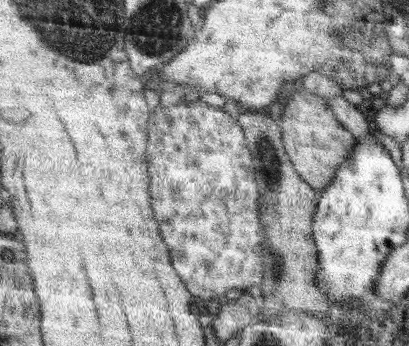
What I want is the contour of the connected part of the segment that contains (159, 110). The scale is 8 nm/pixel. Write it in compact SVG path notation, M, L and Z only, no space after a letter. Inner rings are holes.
M200 100L194 101L186 108L181 105L162 108L159 104L149 120L149 174L152 175L152 206L153 214L157 213L156 219L160 223L161 235L167 242L168 248L172 254L172 266L180 274L181 282L185 283L189 293L193 291L193 297L201 298L201 301L209 301L220 296L225 296L232 289L247 291L247 289L257 289L257 285L262 279L262 257L261 252L264 250L265 228L259 225L259 207L257 207L257 183L255 183L255 158L249 148L249 136L243 123L243 116L231 117L225 108L213 108L213 105L206 104Z

